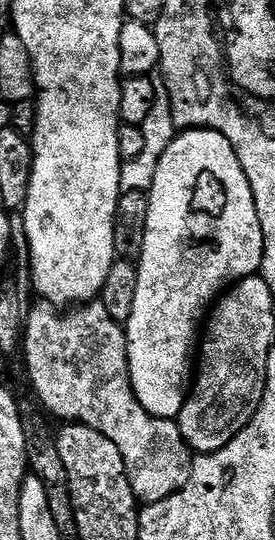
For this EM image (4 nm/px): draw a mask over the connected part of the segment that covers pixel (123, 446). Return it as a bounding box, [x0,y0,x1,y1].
[23,302,194,505]

